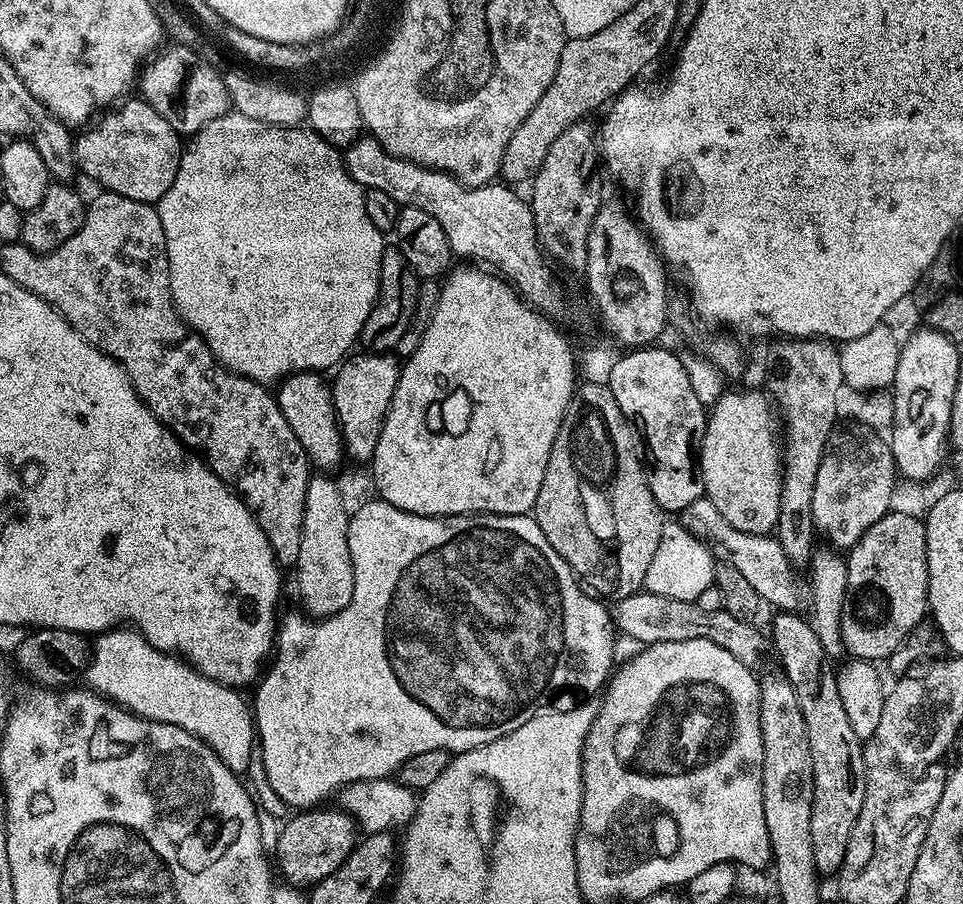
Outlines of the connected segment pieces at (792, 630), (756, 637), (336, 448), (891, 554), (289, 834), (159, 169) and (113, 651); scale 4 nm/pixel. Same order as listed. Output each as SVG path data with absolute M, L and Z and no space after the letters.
M781 612L775 613L776 617L772 620L772 634L770 632L771 647L777 648L780 651L780 664L784 667L783 675L786 677L789 684L792 685L794 694L798 698L798 707L802 709L802 718L806 718L806 738L810 738L810 758L814 762L814 802L812 803L812 813L810 814L810 838L814 838L814 862L816 863L816 871L821 874L837 873L841 865L844 864L846 858L846 846L850 842L850 834L854 830L854 822L858 822L858 814L862 810L862 802L866 798L866 770L864 769L864 744L854 734L850 726L850 719L846 716L845 707L842 706L842 699L839 697L837 673L833 670L830 659L823 652L822 644L819 642L818 637L811 629L810 623L803 615L795 612Z
M639 590L633 594L623 595L619 597L609 607L609 619L613 627L620 633L620 631L638 641L638 644L647 646L649 644L657 644L664 641L710 641L714 642L716 646L722 647L724 650L734 655L744 666L757 671L762 664L765 650L768 650L767 637L756 628L756 624L744 619L735 618L734 614L724 609L713 610L708 613L707 610L699 609L695 601L688 601L682 599L674 599L670 596L655 595L653 592L647 590Z
M294 372L279 381L280 392L275 393L282 414L286 414L286 422L290 422L290 430L302 442L302 450L308 452L308 459L313 465L324 466L332 470L342 460L342 437L336 423L336 408L332 404L332 389L329 381L323 380L320 372Z
M887 512L847 553L848 593L841 636L853 657L884 662L910 630L929 615L928 563L924 520Z
M317 806L300 810L291 818L283 821L284 829L281 830L280 837L276 840L276 856L280 859L280 872L285 876L283 879L289 885L305 886L304 884L308 884L307 886L315 886L322 878L334 874L334 870L338 870L338 866L342 866L342 862L346 862L346 858L350 858L350 854L356 849L358 843L356 820L347 811L341 810L339 807L337 807L338 809L328 807Z
M142 98L127 100L116 106L121 108L105 111L93 128L85 127L85 132L75 137L76 166L90 179L97 180L103 191L134 198L134 202L155 205L166 190L170 190L178 174L182 136L174 130L174 126L170 126L170 122L166 122L166 118L162 118L162 114L158 114L158 110L154 110L154 106Z
M109 630L101 632L95 637L94 647L90 652L90 659L86 669L88 684L92 692L99 694L103 699L119 705L121 708L132 712L135 716L145 716L148 720L173 724L190 734L194 734L230 771L244 774L248 771L250 760L250 746L254 739L254 716L250 711L250 704L239 696L235 687L220 684L211 680L209 676L193 668L187 660L171 652L163 652L156 648L144 636L135 630Z

